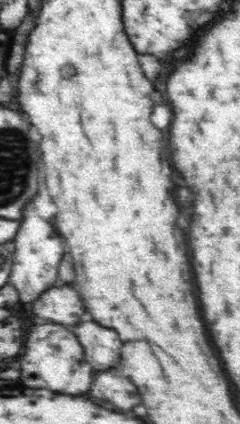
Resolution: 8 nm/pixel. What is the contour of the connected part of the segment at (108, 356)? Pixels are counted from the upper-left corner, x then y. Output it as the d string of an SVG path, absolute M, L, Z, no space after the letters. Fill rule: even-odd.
M94 320L78 322L76 326L72 326L72 330L86 350L86 360L96 370L116 366L116 360L120 360L120 340L116 332L102 328Z

